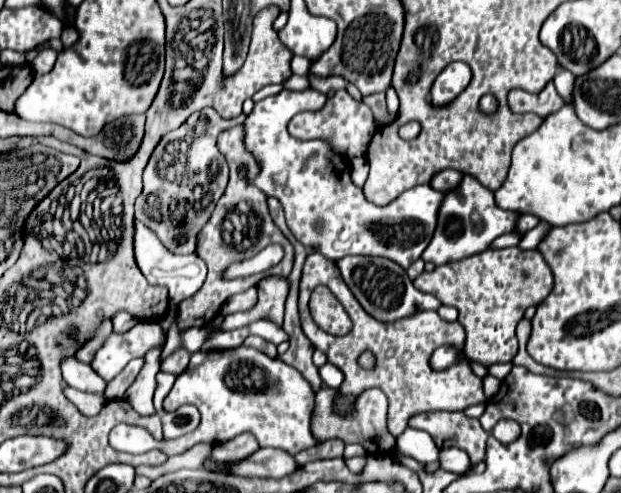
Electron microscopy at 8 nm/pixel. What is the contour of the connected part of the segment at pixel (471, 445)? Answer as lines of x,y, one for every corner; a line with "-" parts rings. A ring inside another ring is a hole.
434,411
412,417
410,427
430,433
430,437
440,449
444,447
464,449
474,465
484,459
488,433
482,429
478,419
468,419
464,413

